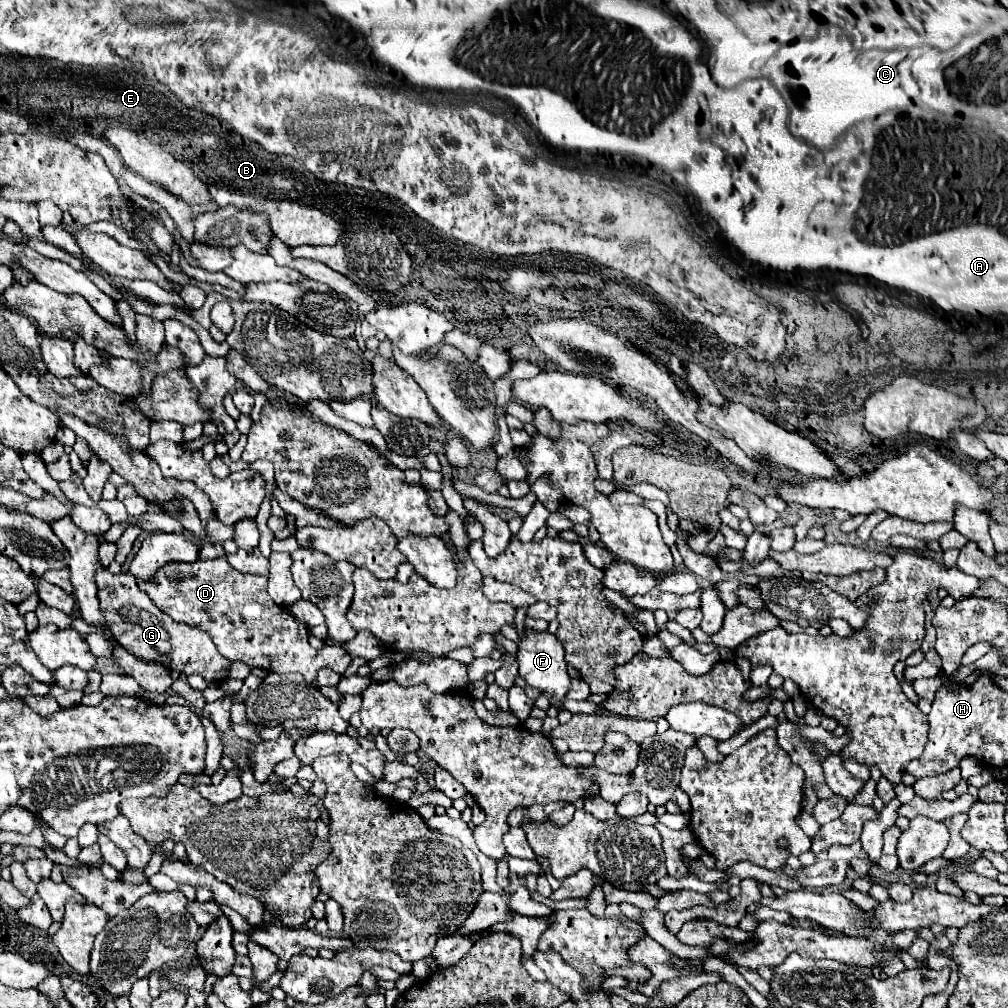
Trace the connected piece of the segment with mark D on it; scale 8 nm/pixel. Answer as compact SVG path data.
M218 557L218 559L208 559L208 561L194 561L194 563L168 563L166 567L162 567L156 573L154 583L140 583L140 579L136 579L142 591L148 591L148 595L152 597L152 601L164 611L168 613L174 621L180 623L188 623L192 627L200 627L202 631L210 633L210 637L214 639L218 651L230 659L230 661L244 661L252 667L260 667L266 671L274 671L274 673L300 673L304 679L308 679L308 683L314 683L316 675L320 669L328 667L332 671L344 671L350 665L350 655L334 653L334 647L324 645L322 649L314 649L314 647L306 647L308 645L308 627L304 623L300 623L296 617L290 615L290 611L286 607L276 605L270 595L266 593L266 577L258 577L258 575L244 575L236 569L230 567L230 563L226 561L226 557Z

